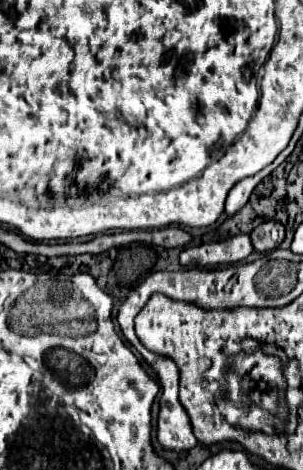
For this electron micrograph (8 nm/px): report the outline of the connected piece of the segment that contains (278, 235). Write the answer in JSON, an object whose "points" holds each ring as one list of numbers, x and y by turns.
{"points":[[264,222,250,232,250,238,256,252,270,252,284,240,284,226,278,222]]}

